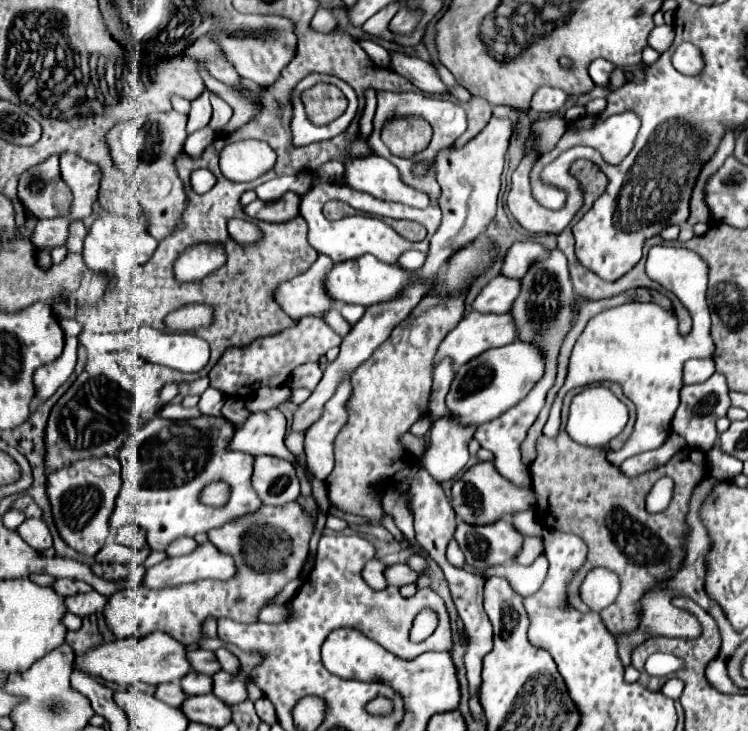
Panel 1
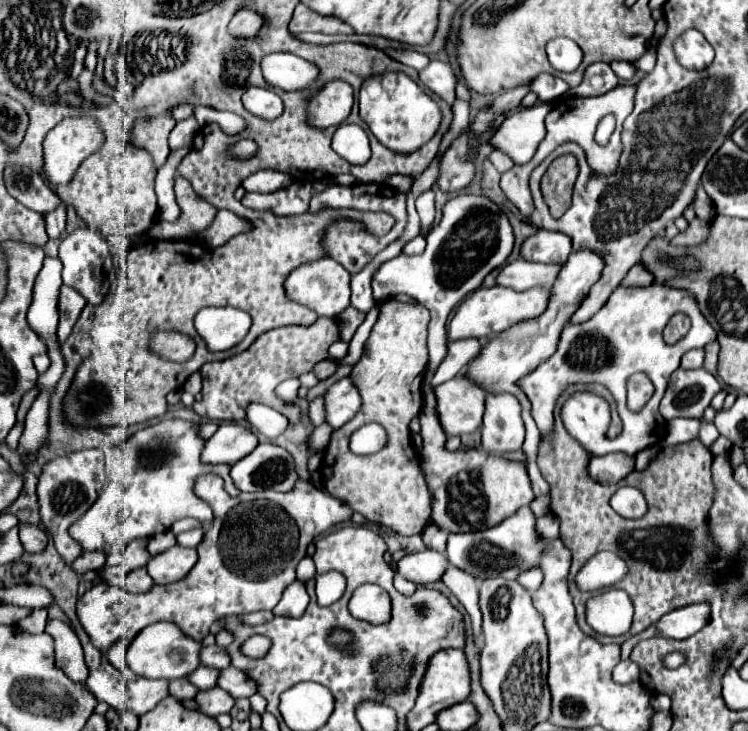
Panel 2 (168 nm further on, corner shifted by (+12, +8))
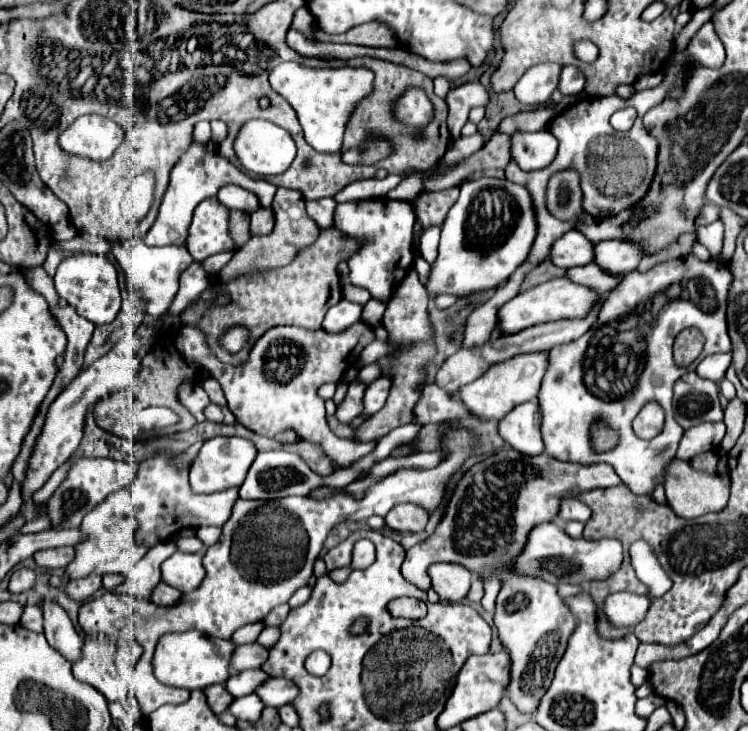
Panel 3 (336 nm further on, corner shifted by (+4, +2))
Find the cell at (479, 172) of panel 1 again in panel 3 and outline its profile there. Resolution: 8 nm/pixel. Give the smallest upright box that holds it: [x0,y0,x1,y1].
[514,63,562,105]

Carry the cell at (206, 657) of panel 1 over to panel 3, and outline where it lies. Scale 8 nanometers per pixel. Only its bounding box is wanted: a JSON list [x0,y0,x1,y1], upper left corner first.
[232,643,268,673]

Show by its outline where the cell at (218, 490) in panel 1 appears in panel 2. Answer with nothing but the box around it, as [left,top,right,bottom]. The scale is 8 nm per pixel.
[76,475,352,715]

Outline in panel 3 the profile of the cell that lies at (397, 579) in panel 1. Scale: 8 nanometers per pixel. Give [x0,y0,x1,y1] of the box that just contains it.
[428,563,472,601]

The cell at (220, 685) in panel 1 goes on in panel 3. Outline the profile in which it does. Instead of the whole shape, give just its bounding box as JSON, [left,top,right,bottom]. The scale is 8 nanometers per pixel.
[256,679,298,707]

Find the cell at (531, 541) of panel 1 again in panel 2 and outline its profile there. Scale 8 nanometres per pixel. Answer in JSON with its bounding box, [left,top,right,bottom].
[536,513,558,539]

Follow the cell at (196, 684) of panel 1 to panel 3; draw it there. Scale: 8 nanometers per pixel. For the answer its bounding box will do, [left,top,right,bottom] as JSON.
[224,669,268,697]

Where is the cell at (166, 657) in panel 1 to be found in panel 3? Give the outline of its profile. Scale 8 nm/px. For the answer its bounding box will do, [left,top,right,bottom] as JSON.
[154,631,236,691]

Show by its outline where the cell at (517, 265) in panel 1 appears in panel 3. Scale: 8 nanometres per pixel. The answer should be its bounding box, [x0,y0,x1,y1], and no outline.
[550,229,594,269]

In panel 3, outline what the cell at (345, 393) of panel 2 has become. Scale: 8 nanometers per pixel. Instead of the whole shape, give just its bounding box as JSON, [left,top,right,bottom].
[364,377,392,415]

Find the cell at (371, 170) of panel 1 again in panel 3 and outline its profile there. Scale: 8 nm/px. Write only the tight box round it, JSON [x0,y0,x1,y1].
[420,227,440,265]

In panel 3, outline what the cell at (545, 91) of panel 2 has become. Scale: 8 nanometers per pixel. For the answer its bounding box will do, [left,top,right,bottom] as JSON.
[558,65,586,95]

